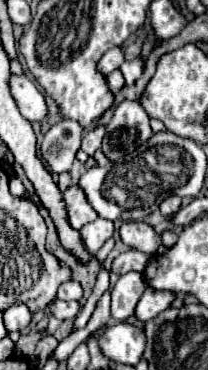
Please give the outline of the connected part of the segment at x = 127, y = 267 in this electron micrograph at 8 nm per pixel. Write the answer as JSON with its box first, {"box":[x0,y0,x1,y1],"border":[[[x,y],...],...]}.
{"box":[112,249,152,275],"border":[[[128,249],[126,253],[120,253],[114,263],[112,263],[112,271],[118,275],[124,275],[128,271],[144,271],[144,265],[148,265],[148,261],[152,259],[152,255],[148,253],[140,253],[138,249]]]}

